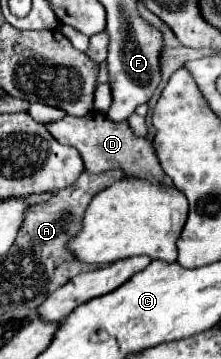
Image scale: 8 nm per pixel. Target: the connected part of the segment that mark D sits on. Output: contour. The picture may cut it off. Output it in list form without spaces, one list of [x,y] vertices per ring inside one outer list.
[[[90,111],[84,117],[64,117],[56,123],[46,123],[46,129],[50,131],[50,135],[64,145],[70,145],[74,149],[78,149],[82,161],[84,161],[84,169],[88,173],[104,173],[110,169],[122,169],[124,175],[130,177],[142,177],[142,179],[150,179],[154,183],[162,183],[162,185],[172,185],[172,179],[168,179],[152,151],[152,143],[146,141],[144,137],[138,137],[132,133],[132,129],[128,127],[126,121],[122,123],[114,123],[110,121],[104,113],[98,111]]]

